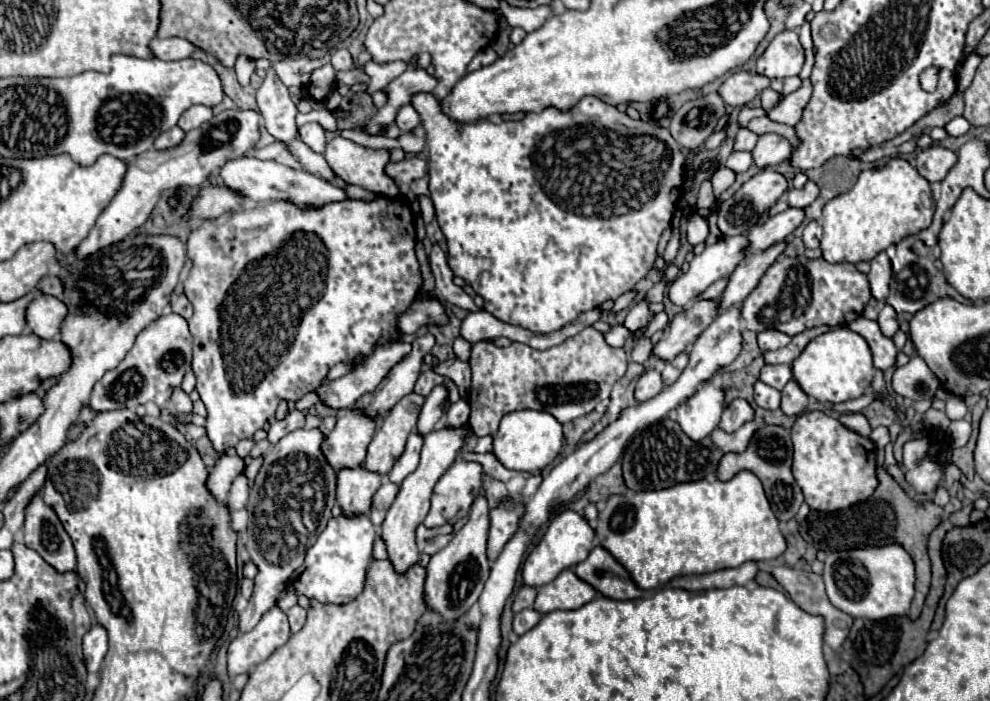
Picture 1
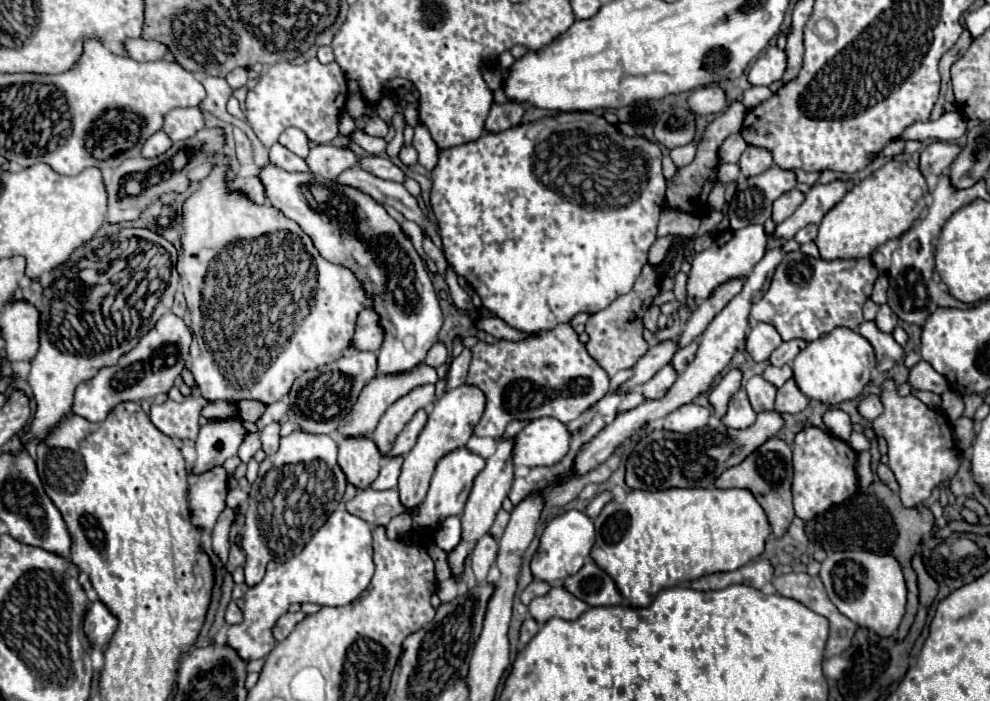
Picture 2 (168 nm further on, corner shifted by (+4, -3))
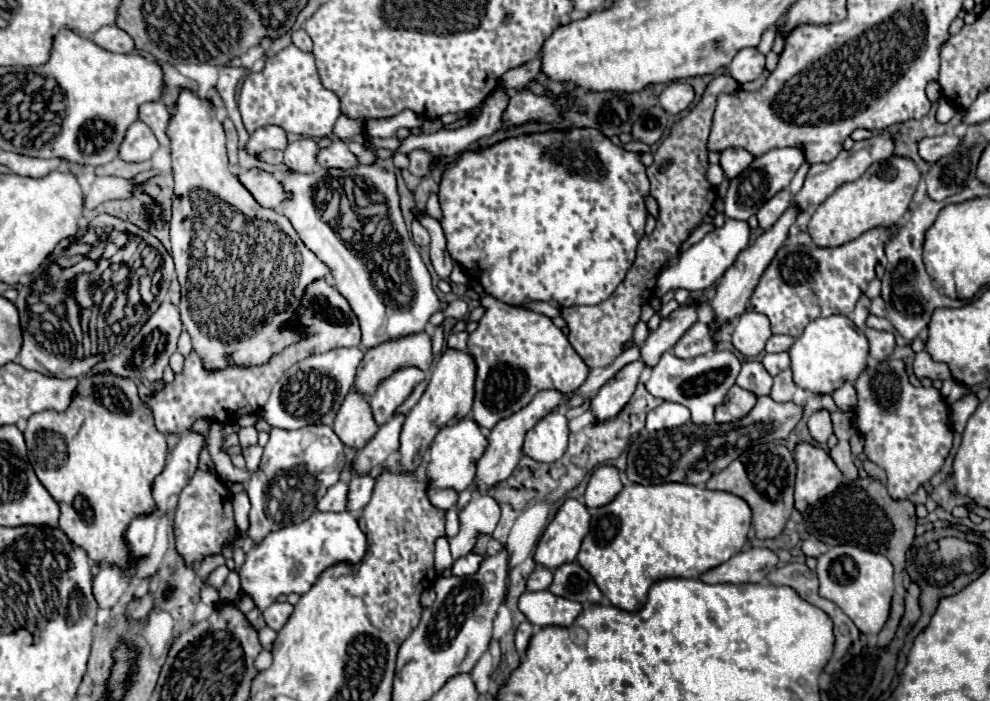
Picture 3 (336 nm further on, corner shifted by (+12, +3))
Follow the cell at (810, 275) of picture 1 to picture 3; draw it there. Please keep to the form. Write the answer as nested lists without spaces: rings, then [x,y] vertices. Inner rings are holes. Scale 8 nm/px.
[[[876,227],[863,232],[863,236],[855,238],[843,246],[837,246],[837,248],[819,248],[815,244],[811,244],[811,246],[797,244],[795,250],[781,248],[777,252],[777,256],[771,260],[771,264],[767,266],[767,270],[763,272],[755,292],[751,296],[751,306],[771,320],[773,334],[787,334],[793,338],[801,336],[805,326],[815,318],[831,316],[831,314],[849,316],[853,312],[859,296],[867,290],[867,284],[875,278],[875,266],[879,259],[885,257],[885,245],[891,234],[893,232],[889,227]]]

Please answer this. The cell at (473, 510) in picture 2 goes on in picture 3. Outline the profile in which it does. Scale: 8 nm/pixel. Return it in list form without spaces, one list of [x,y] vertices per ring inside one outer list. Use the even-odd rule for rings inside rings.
[[[541,390],[525,408],[521,408],[521,410],[515,412],[513,416],[501,420],[501,422],[491,430],[491,434],[489,434],[489,448],[485,450],[485,454],[481,456],[481,460],[479,460],[479,464],[477,464],[477,480],[475,480],[475,482],[477,482],[477,486],[479,486],[481,492],[485,492],[487,488],[491,488],[491,486],[495,486],[497,482],[501,482],[501,480],[505,480],[505,478],[511,476],[511,472],[517,468],[517,464],[519,464],[519,460],[521,460],[521,456],[523,456],[521,446],[523,446],[525,434],[527,434],[541,418],[545,418],[549,412],[553,412],[553,410],[565,406],[569,400],[571,400],[571,394],[563,394],[563,392],[559,392],[559,390]]]

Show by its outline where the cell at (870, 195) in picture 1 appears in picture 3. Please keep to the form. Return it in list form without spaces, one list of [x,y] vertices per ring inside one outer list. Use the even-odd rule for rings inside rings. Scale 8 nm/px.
[[[891,156],[887,158],[887,162],[873,164],[861,178],[853,182],[845,182],[825,202],[821,202],[815,208],[809,220],[811,240],[823,248],[841,246],[875,226],[895,224],[909,208],[909,202],[915,194],[919,180],[921,180],[921,172],[911,158]]]

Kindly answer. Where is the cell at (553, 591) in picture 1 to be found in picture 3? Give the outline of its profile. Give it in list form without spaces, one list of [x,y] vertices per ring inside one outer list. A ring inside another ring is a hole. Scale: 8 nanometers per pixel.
[[[543,590],[543,592],[525,592],[519,598],[519,610],[537,628],[571,626],[581,612],[581,604],[567,598],[559,598],[549,590]]]

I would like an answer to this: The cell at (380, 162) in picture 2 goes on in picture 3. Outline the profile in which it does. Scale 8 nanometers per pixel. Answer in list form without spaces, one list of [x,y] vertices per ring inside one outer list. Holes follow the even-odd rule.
[[[333,138],[329,148],[319,148],[317,162],[323,168],[353,168],[359,164],[357,158],[347,150],[347,144],[339,138]]]

